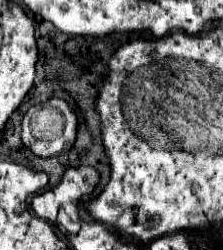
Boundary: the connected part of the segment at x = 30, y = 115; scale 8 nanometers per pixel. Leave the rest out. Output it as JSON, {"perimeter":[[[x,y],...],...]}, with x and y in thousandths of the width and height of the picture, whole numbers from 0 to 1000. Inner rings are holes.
{"perimeter":[[[224,392],[143,424],[99,480],[99,568],[179,632],[260,624],[341,560],[350,472],[296,400]]]}

